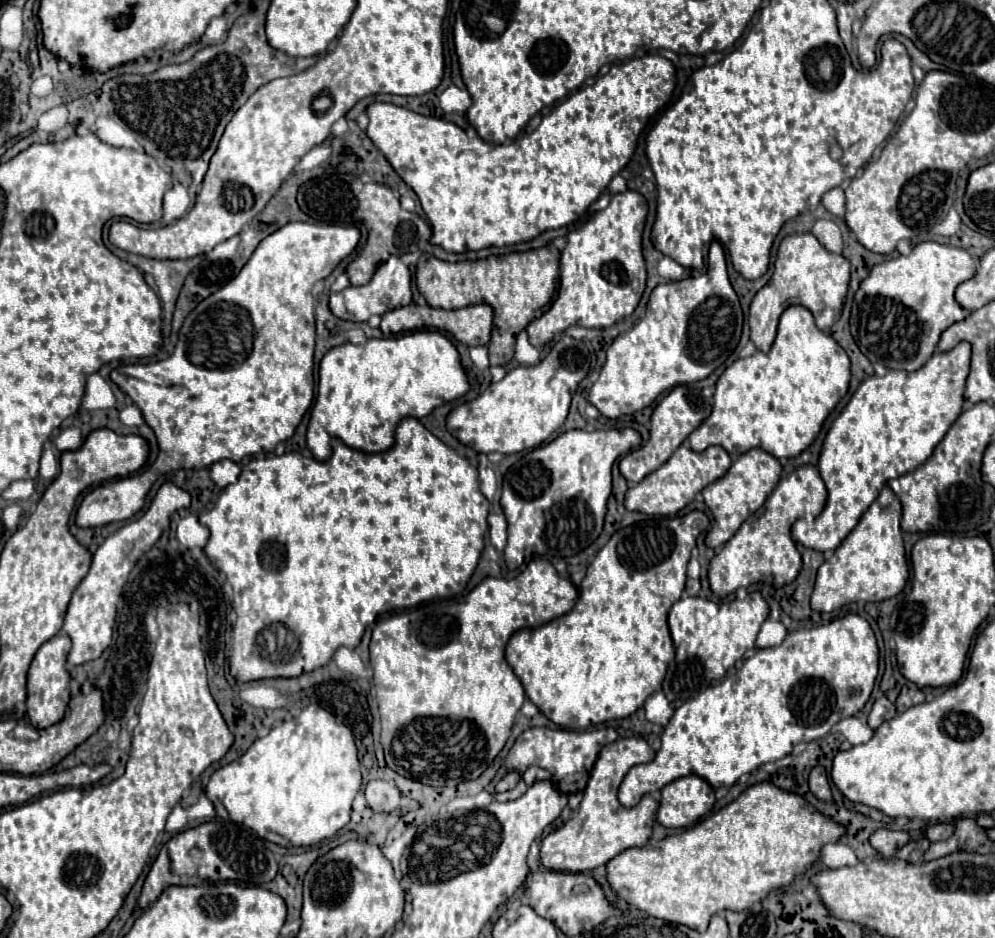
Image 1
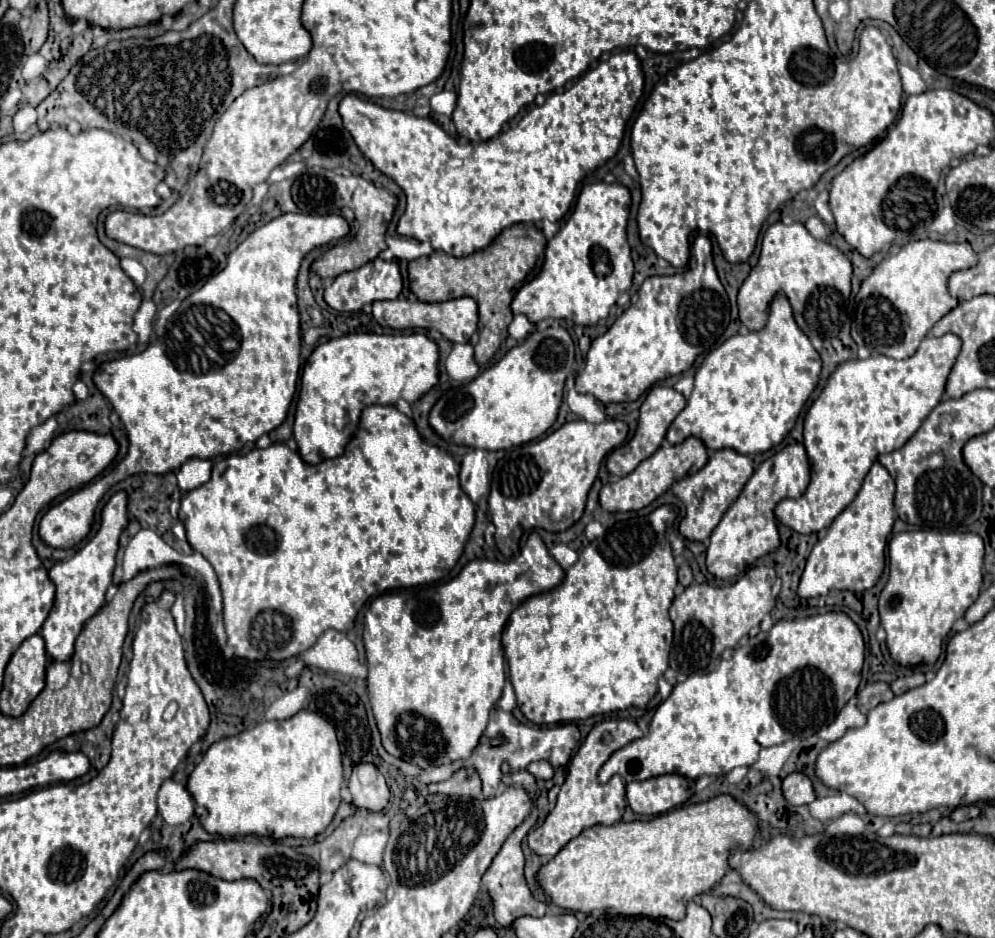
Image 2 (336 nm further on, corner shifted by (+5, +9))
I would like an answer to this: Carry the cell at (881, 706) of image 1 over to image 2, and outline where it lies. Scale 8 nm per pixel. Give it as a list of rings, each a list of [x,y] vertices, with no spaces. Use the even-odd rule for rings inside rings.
[[[868,683],[862,691],[858,691],[856,701],[858,701],[858,709],[862,713],[868,713],[878,703],[890,701],[892,697],[894,697],[894,693],[890,691],[890,685],[888,683]]]

